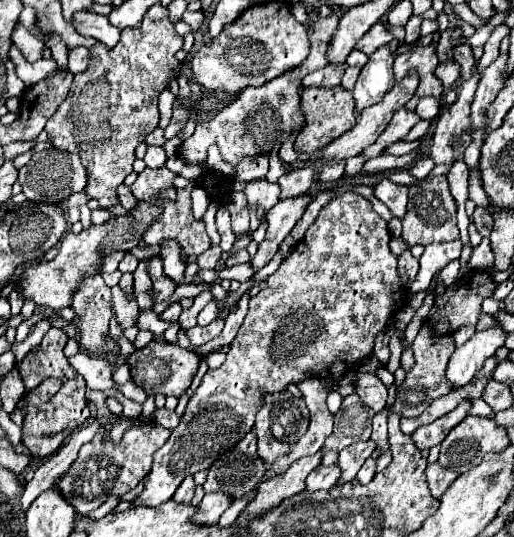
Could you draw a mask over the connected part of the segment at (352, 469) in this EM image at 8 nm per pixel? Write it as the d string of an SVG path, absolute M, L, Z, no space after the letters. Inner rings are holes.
M372 441L354 443L338 453L338 467L342 469L342 479L338 479L338 485L344 485L346 481L352 481L356 477L356 471L364 465L364 461L374 453Z

